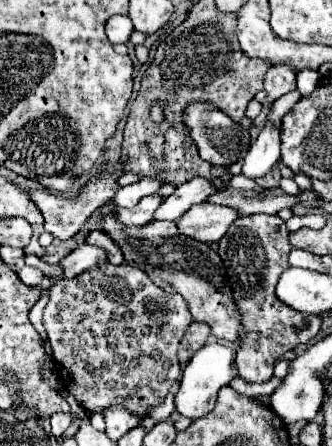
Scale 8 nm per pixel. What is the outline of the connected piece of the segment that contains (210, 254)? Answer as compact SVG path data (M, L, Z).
M104 206L102 208L102 230L106 234L110 234L110 238L120 246L124 258L128 264L132 266L138 266L142 268L150 280L164 288L166 292L178 292L188 308L190 308L190 314L196 322L206 322L210 328L212 328L212 334L216 338L222 338L222 340L228 340L228 342L238 342L244 334L244 326L242 326L242 316L236 312L236 304L234 304L234 298L232 298L232 288L230 288L230 282L226 280L226 270L224 270L224 264L220 260L220 256L206 244L198 242L198 240L192 240L192 238L186 238L186 236L180 236L176 234L176 228L174 228L174 222L154 222L150 226L120 226L114 218L114 210L112 206Z

